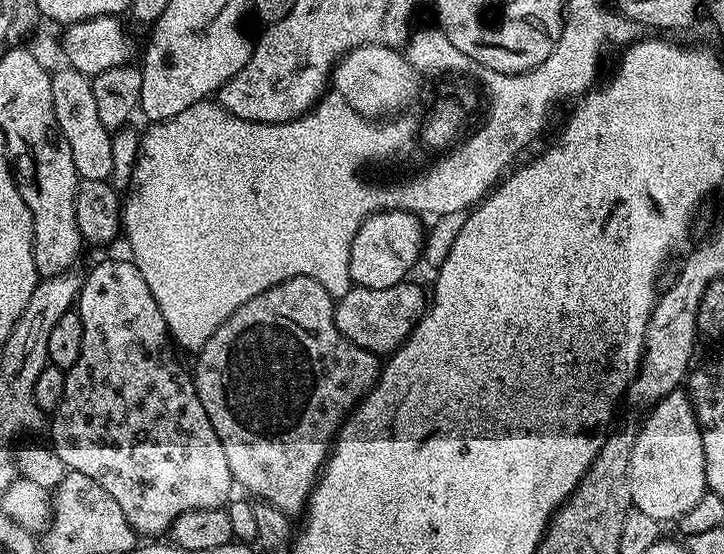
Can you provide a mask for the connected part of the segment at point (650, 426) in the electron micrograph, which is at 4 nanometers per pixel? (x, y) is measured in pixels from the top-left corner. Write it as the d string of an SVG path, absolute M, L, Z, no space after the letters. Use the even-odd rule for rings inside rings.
M677 390L666 394L657 404L651 405L644 425L639 425L636 441L630 450L630 494L632 506L642 510L645 514L659 522L679 521L696 503L704 497L708 483L706 482L706 468L702 454L702 434L696 421L696 412L692 409L692 402L687 391Z

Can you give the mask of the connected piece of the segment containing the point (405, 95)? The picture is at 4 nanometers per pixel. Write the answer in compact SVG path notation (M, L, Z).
M377 44L358 46L347 52L336 61L330 77L335 95L358 110L358 114L369 118L392 118L403 113L407 109L404 107L420 96L421 83L421 73L413 68L401 51Z

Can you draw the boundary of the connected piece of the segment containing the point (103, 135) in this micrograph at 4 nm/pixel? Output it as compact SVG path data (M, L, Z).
M71 66L63 67L52 72L54 114L66 142L70 142L76 175L80 180L108 180L114 170L113 133L108 132L98 118L91 79Z

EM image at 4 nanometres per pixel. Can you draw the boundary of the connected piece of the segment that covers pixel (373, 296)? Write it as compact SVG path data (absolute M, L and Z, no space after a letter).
M405 282L386 286L386 290L370 290L355 286L335 301L336 325L350 342L368 352L391 354L403 346L412 328L426 311L426 292L416 284Z

